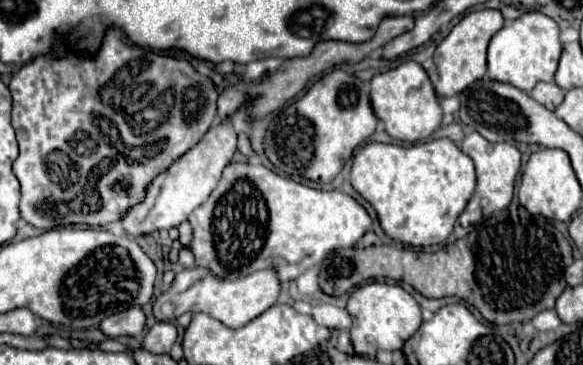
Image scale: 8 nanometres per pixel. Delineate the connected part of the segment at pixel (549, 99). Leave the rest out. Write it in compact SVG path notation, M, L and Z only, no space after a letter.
M549 81L549 83L537 83L531 91L529 91L529 95L537 101L537 103L541 103L541 105L545 105L547 109L555 109L557 105L561 105L563 103L563 97L565 97L565 91L557 85L557 83L553 83L553 81Z

